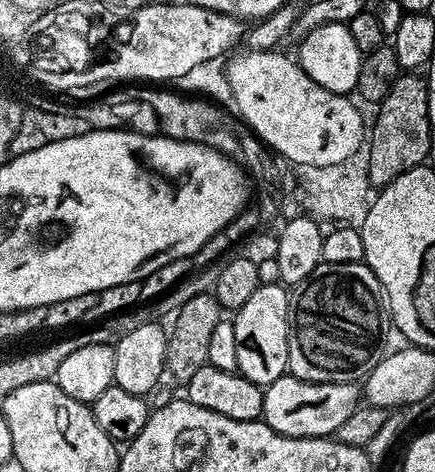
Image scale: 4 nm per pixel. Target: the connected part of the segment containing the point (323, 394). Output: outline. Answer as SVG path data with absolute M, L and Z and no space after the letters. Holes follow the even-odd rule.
M292 375L276 378L276 382L265 385L264 406L261 419L266 421L272 430L285 436L308 438L309 436L333 437L340 425L351 417L360 407L360 388L357 383L343 382L341 384L309 384L306 380L298 380ZM318 392L318 416L314 413L314 395Z

